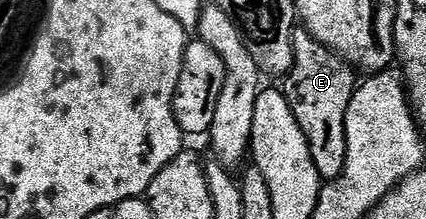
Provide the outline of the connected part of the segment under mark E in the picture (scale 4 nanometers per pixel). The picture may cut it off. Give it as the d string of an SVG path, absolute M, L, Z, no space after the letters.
M305 28L295 29L293 37L294 63L290 73L284 78L284 83L286 83L284 93L292 108L292 116L296 116L296 120L308 140L308 148L312 152L316 172L322 177L323 183L327 183L340 177L344 172L344 164L346 163L346 113L356 89L356 81L354 82L356 74L349 62L345 62L334 51L316 41Z

